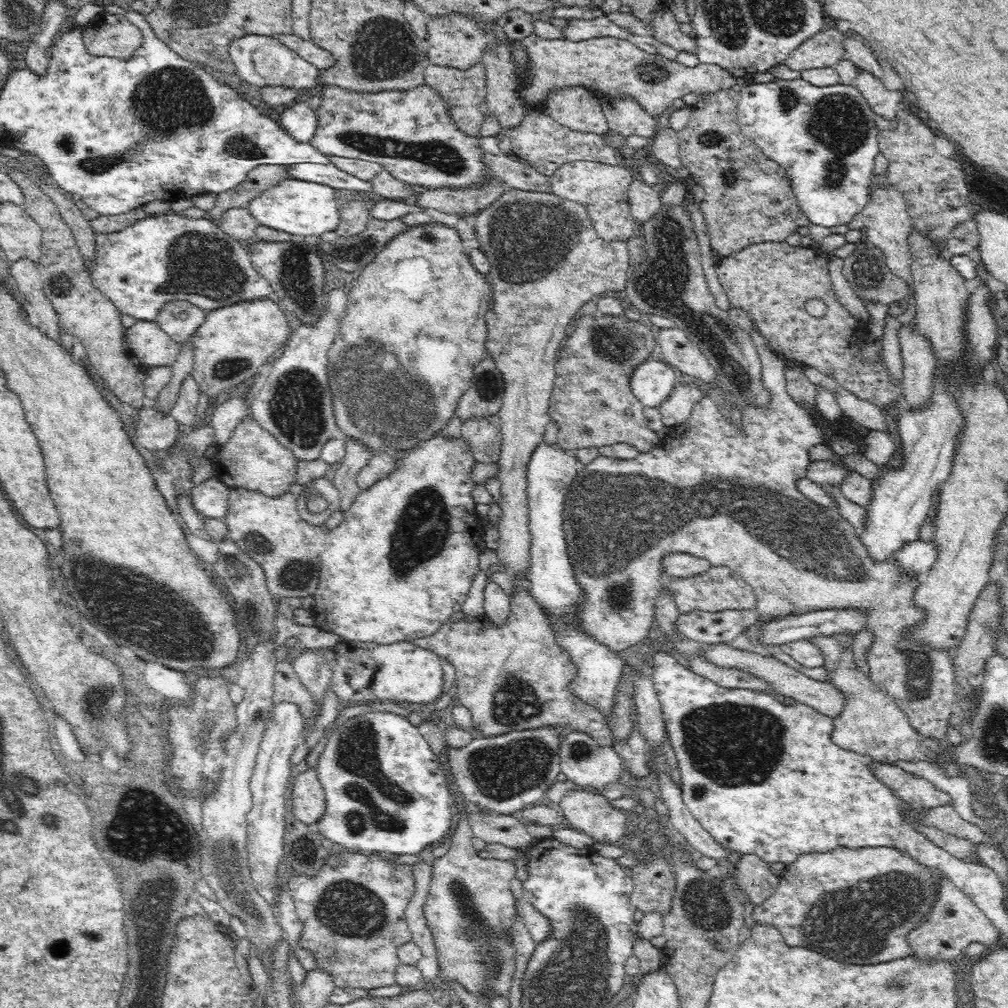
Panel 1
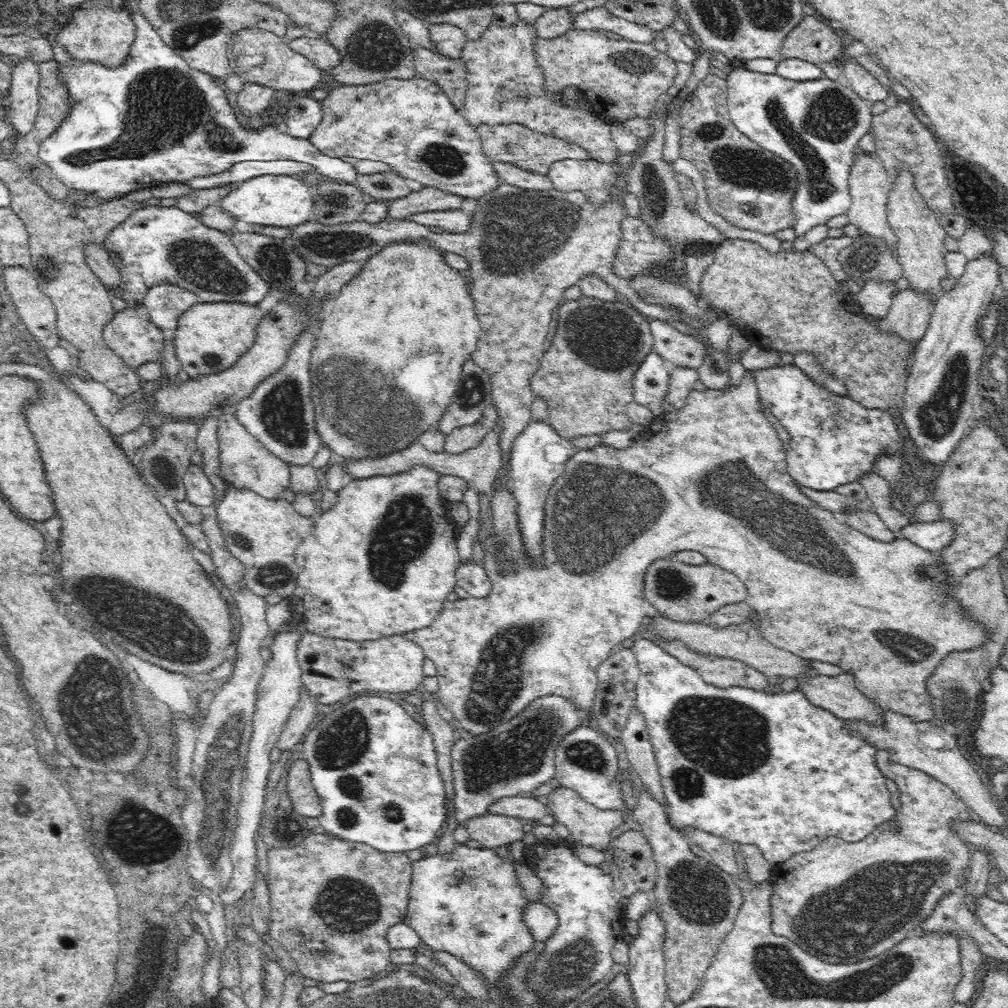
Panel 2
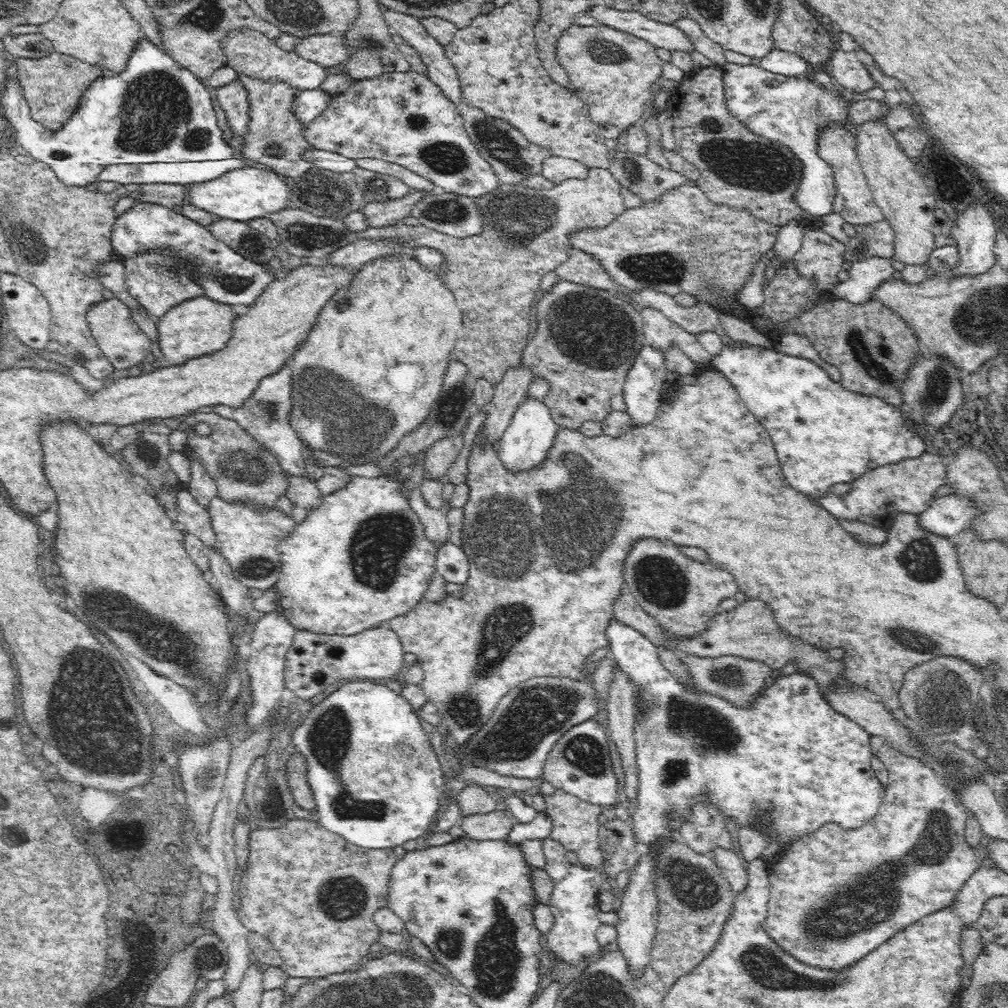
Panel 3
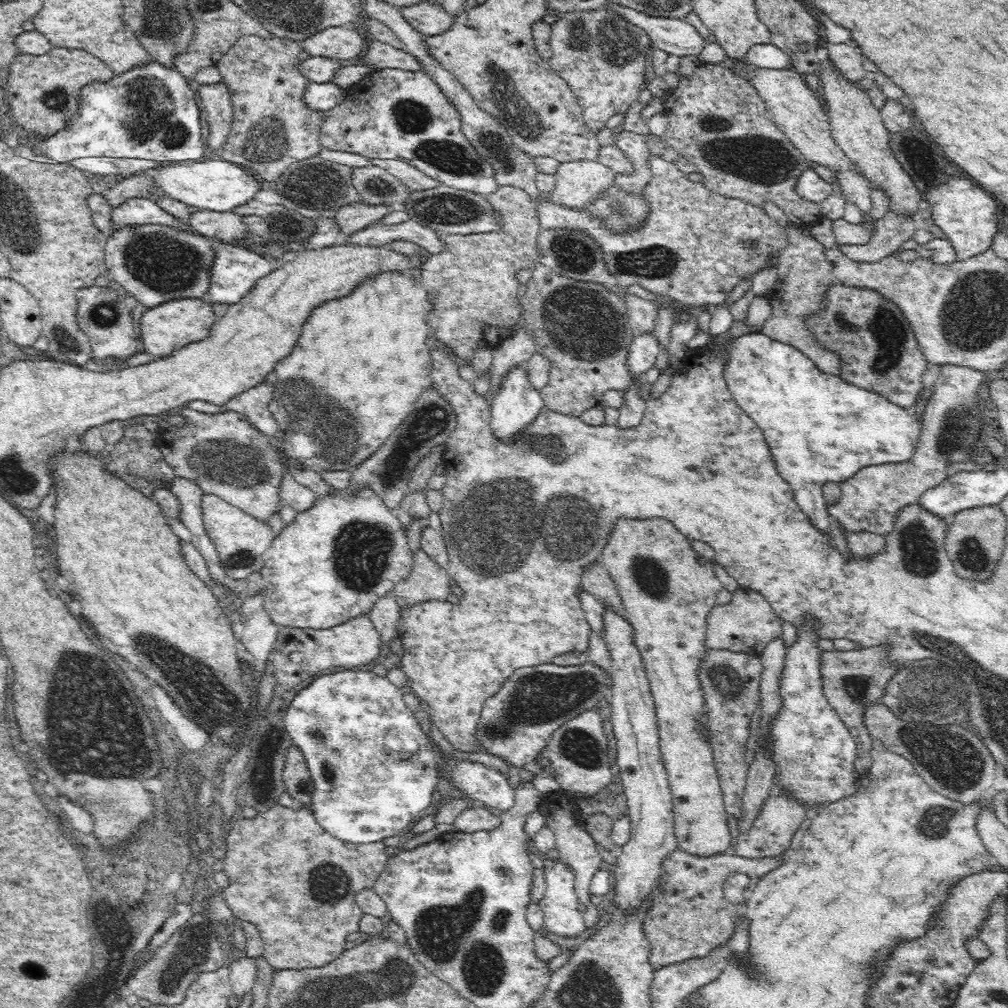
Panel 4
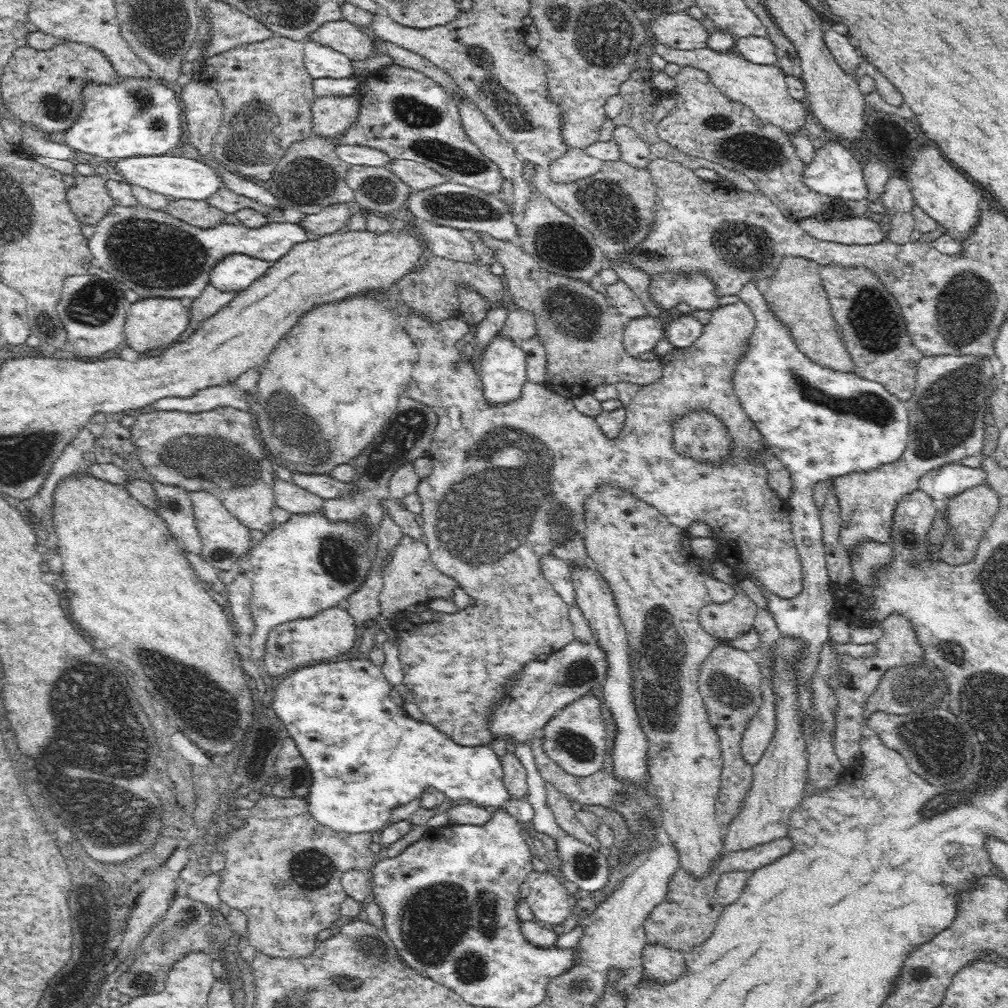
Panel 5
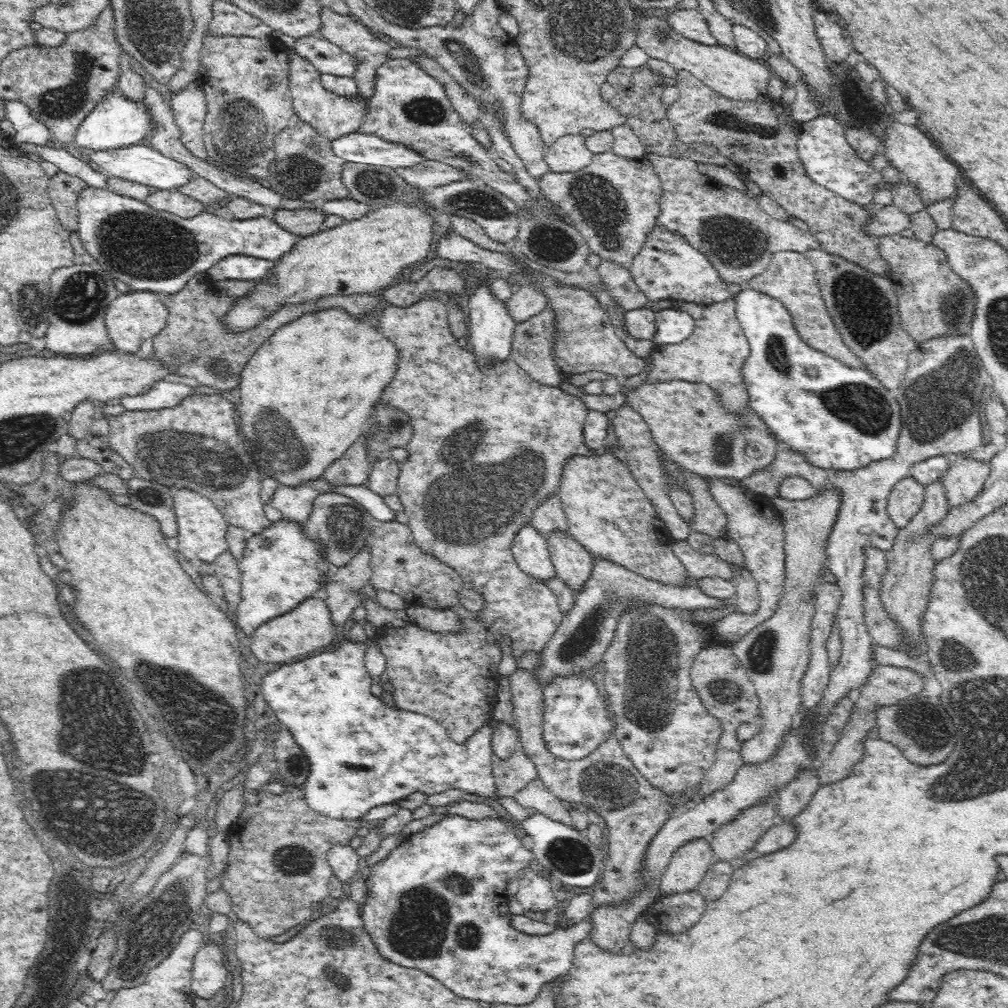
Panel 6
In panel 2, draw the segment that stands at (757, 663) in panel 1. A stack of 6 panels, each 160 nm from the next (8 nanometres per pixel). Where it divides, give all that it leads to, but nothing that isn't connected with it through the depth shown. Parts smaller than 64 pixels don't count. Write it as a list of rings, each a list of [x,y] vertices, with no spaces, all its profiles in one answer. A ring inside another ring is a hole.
[[[844,671],[844,673],[830,677],[823,675],[808,674],[798,678],[798,690],[802,690],[812,705],[822,707],[831,711],[839,719],[845,720],[867,720],[871,724],[880,722],[880,707],[876,702],[868,699],[861,693],[861,690],[854,684],[854,672]]]

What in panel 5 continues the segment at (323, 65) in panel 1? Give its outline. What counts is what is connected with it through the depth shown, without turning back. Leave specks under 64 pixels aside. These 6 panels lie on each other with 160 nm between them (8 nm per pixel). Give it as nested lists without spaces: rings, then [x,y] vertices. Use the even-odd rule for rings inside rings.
[[[344,19],[325,22],[309,34],[307,40],[332,47],[332,50],[340,51],[350,61],[362,61],[377,54],[373,35]]]

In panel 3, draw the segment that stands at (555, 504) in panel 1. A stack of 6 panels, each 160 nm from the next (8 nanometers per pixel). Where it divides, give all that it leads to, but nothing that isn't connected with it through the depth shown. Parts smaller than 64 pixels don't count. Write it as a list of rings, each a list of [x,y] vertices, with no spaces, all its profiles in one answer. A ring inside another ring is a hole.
[[[526,400],[518,407],[512,422],[506,428],[500,444],[497,446],[497,454],[508,462],[508,466],[528,466],[528,462],[536,462],[536,458],[544,458],[544,450],[548,450],[548,442],[552,442],[552,430],[556,430],[556,424],[552,419],[548,406],[538,400]]]

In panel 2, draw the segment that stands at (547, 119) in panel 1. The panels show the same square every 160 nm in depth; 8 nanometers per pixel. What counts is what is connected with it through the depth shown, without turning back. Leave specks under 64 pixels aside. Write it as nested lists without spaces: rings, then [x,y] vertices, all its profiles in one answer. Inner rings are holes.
[[[517,122],[504,123],[496,126],[477,126],[477,133],[481,138],[483,151],[491,160],[500,162],[510,162],[532,172],[547,173],[551,164],[556,161],[574,159],[588,160],[587,150],[564,141],[563,138],[552,137],[551,134],[536,133],[535,130],[528,129],[527,126],[517,124]]]

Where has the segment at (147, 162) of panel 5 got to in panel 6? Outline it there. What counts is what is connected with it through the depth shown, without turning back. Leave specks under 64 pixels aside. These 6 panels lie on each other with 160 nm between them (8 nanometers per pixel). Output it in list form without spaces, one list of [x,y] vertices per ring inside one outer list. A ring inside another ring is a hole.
[[[148,143],[116,147],[112,150],[106,150],[106,152],[94,152],[94,154],[90,154],[90,160],[96,162],[102,168],[102,172],[106,172],[107,176],[144,184],[154,188],[154,190],[180,190],[186,183],[189,183],[190,179],[196,176],[188,166],[164,156]]]

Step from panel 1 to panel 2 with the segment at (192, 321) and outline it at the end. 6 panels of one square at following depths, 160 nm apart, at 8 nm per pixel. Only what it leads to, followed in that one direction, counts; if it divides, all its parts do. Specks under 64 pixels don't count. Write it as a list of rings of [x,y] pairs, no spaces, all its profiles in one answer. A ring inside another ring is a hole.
[[[154,285],[144,294],[143,311],[160,330],[172,330],[180,315],[198,302],[196,293],[178,285]]]

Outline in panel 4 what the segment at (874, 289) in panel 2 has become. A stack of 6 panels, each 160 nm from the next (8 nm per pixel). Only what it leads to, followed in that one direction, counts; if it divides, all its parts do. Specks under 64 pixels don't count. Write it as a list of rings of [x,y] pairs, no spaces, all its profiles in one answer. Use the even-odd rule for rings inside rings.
[[[889,212],[874,224],[872,238],[866,244],[839,244],[837,249],[856,263],[881,261],[912,240],[914,231],[918,228],[916,222],[917,220]]]

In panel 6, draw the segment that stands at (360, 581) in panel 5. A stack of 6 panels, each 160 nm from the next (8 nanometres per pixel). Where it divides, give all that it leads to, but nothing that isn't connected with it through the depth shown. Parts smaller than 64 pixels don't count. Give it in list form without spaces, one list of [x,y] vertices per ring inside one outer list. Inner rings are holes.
[[[282,519],[273,522],[267,529],[255,533],[255,536],[248,540],[243,558],[238,561],[241,600],[237,604],[236,614],[233,618],[246,636],[250,638],[262,623],[295,609],[300,602],[312,597],[314,592],[324,588],[330,582],[334,568],[337,567],[334,567],[331,563],[327,564],[325,554],[326,545],[316,541],[316,539],[310,539],[303,529],[303,523],[294,522],[293,520]]]

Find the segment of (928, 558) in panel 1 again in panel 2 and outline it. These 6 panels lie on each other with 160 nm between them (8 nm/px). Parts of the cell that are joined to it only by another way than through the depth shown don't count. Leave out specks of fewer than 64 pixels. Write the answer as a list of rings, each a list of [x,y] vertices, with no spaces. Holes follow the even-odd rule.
[[[936,521],[934,523],[910,523],[904,528],[904,534],[896,533],[896,537],[910,539],[912,544],[928,550],[940,552],[952,543],[954,529],[950,521]]]

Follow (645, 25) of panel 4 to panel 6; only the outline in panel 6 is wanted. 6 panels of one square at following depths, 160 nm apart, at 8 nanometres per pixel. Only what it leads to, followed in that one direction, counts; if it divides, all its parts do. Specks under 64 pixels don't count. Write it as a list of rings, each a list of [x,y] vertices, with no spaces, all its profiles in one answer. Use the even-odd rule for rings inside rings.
[[[677,8],[676,10],[670,10],[666,16],[668,17],[668,25],[672,27],[672,30],[684,38],[705,45],[714,43],[706,19],[704,19],[698,8]]]

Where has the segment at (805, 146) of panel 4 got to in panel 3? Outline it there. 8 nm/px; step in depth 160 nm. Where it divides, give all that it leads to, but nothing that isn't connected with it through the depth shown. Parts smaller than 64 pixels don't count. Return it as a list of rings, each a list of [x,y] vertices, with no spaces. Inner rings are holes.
[[[842,125],[824,129],[819,134],[819,146],[816,146],[816,149],[817,154],[831,166],[833,173],[836,174],[837,192],[844,198],[844,208],[841,215],[846,223],[864,228],[874,223],[884,222],[885,217],[875,203],[875,198],[857,155],[855,142],[853,142],[848,129]]]

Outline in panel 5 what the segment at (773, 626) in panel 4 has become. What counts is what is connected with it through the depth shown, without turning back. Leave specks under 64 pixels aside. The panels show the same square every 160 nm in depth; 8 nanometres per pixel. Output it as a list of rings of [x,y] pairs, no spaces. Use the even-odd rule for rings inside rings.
[[[736,581],[733,583],[734,598],[718,604],[708,602],[698,613],[699,623],[706,633],[722,644],[741,637],[744,633],[754,630],[760,608],[748,597],[744,589]]]

